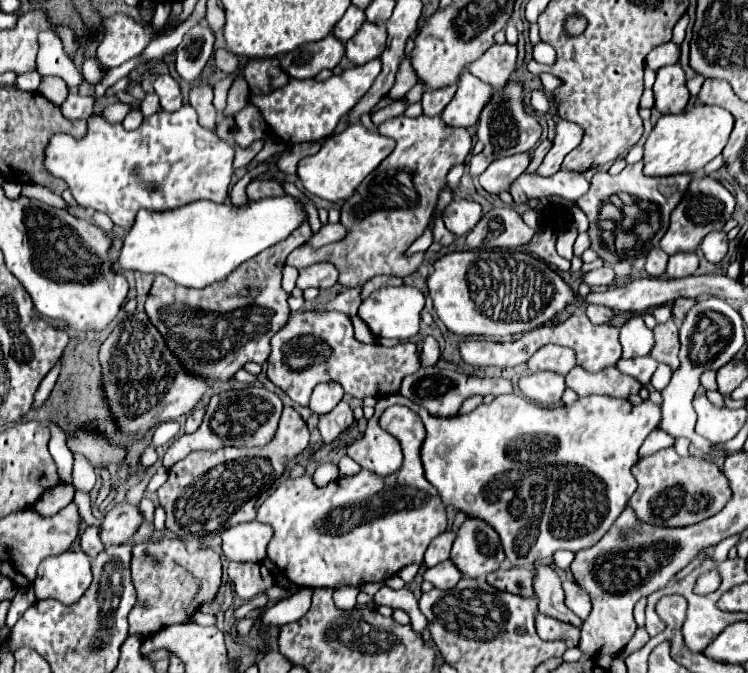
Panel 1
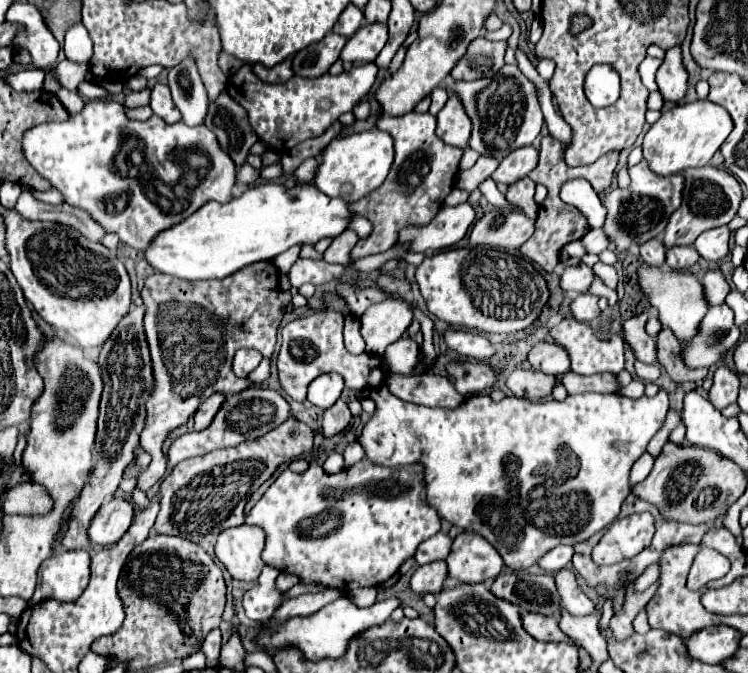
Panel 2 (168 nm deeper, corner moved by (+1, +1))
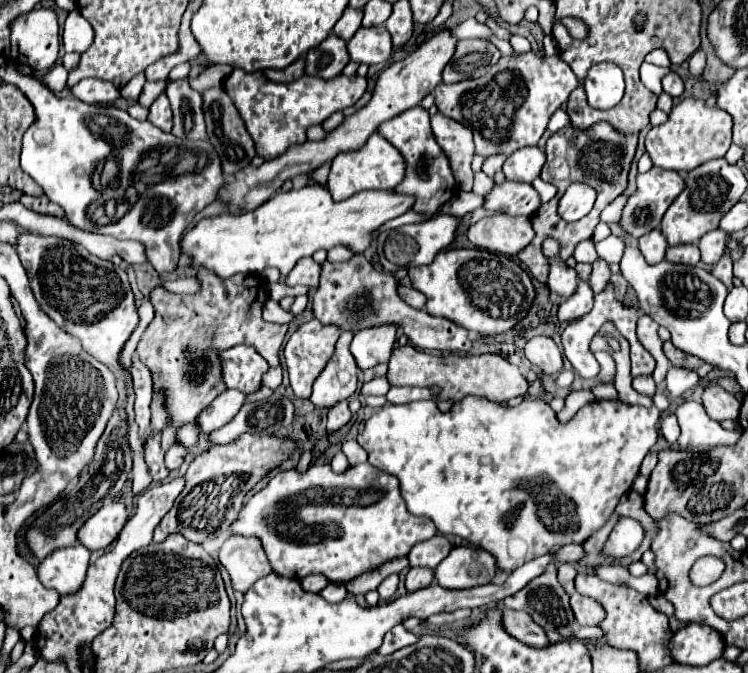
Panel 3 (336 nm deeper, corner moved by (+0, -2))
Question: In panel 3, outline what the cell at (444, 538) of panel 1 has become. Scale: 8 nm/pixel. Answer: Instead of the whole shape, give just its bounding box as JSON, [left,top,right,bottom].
[407,534,451,568]

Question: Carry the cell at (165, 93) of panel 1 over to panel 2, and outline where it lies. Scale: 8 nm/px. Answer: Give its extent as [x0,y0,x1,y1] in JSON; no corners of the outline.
[150,83,180,123]

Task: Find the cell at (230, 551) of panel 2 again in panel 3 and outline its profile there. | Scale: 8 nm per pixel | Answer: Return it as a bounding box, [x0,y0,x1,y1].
[219,536,271,592]

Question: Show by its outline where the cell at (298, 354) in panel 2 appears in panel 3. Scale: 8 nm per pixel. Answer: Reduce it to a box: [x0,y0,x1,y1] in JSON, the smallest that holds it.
[285,318,341,398]

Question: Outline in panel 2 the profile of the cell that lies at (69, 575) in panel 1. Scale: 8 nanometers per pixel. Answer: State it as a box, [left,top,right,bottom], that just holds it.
[32,549,90,603]

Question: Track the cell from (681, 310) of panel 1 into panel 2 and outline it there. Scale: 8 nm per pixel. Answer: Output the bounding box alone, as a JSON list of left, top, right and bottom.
[702,271,730,305]

